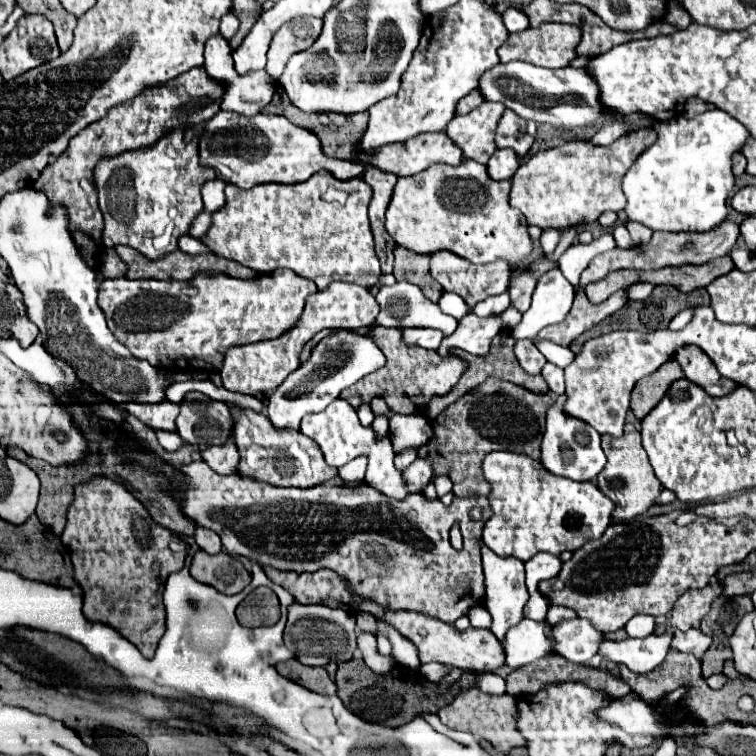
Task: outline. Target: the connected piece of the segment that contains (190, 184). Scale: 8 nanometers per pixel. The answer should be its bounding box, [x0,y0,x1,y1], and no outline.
[93,126,217,260]

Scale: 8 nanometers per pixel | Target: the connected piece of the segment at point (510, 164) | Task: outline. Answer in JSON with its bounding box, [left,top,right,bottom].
[487,148,519,180]

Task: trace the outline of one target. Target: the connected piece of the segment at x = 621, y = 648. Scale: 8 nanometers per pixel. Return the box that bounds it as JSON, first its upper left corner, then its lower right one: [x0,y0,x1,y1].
[597,632,673,674]

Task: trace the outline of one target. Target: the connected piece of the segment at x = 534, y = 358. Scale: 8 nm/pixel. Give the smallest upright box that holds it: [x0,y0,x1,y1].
[515,338,547,374]

